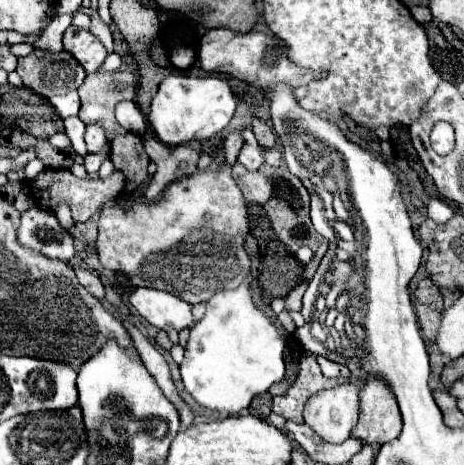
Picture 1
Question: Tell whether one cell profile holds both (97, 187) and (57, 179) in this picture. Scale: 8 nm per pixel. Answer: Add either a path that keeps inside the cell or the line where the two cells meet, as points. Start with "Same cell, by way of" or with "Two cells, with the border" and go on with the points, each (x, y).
Same cell, by way of (57, 177)

